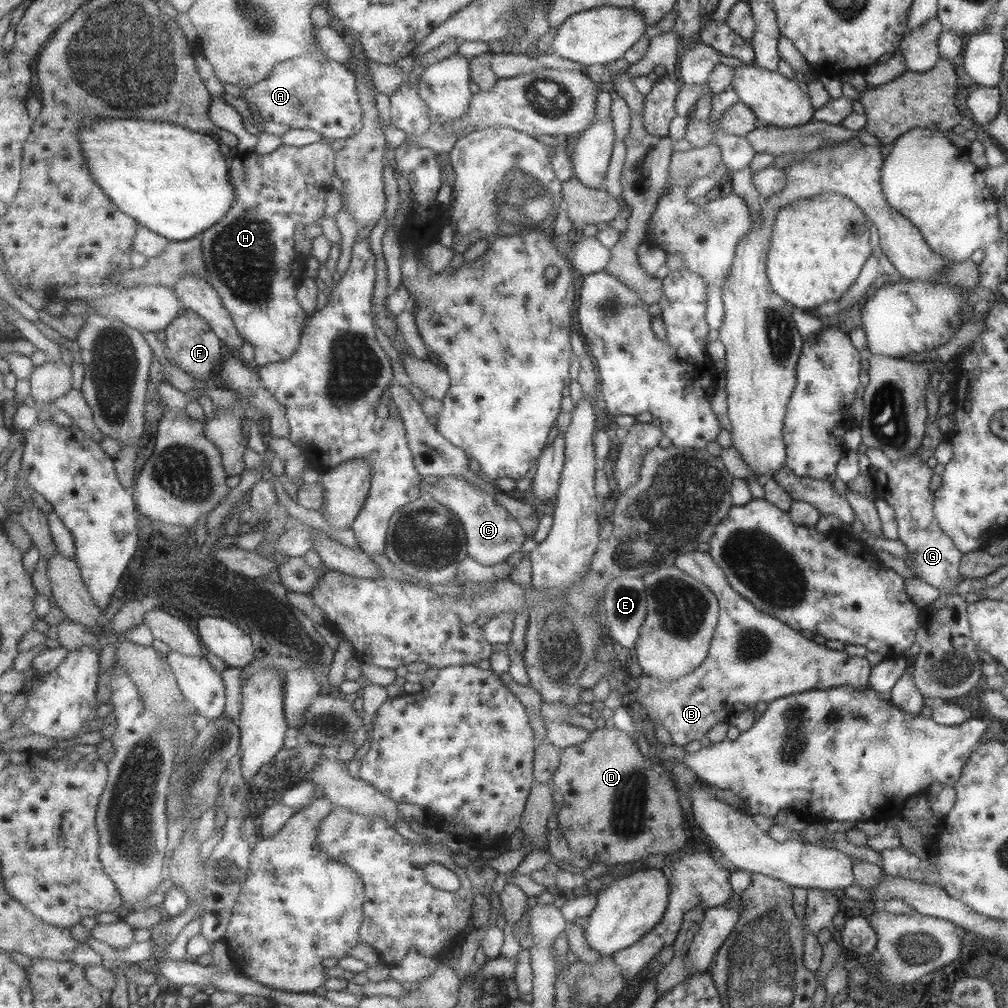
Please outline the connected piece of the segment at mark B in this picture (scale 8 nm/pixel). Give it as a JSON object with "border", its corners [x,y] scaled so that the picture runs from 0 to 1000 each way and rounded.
{"border":[[[689,545],[674,550],[669,561],[684,571],[697,578],[712,595],[712,617],[707,625],[701,651],[686,668],[666,676],[656,676],[640,668],[632,672],[632,681],[625,686],[630,688],[630,702],[642,708],[644,714],[659,720],[664,727],[666,736],[677,740],[687,734],[693,734],[700,730],[701,724],[711,718],[720,716],[727,707],[726,700],[735,696],[739,699],[751,696],[765,696],[775,690],[783,690],[792,687],[805,684],[826,683],[834,680],[844,683],[860,683],[863,663],[858,652],[841,651],[836,646],[825,645],[817,639],[811,639],[807,634],[797,632],[794,626],[783,623],[767,611],[752,607],[741,594],[727,585],[721,578],[717,566],[709,560],[702,548]]]}

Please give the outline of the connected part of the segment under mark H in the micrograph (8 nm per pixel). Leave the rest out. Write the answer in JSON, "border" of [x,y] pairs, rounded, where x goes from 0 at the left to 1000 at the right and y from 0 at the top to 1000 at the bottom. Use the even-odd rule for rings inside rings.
{"border":[[[318,140],[301,146],[281,144],[266,154],[253,150],[233,153],[228,172],[235,198],[219,220],[200,232],[207,279],[217,289],[225,308],[229,310],[238,333],[251,343],[252,362],[256,366],[290,356],[304,327],[308,312],[299,304],[295,286],[303,275],[305,262],[304,255],[294,247],[293,226],[299,221],[314,221],[322,213],[324,189],[330,188],[328,175],[334,171],[333,155],[328,142]]]}

